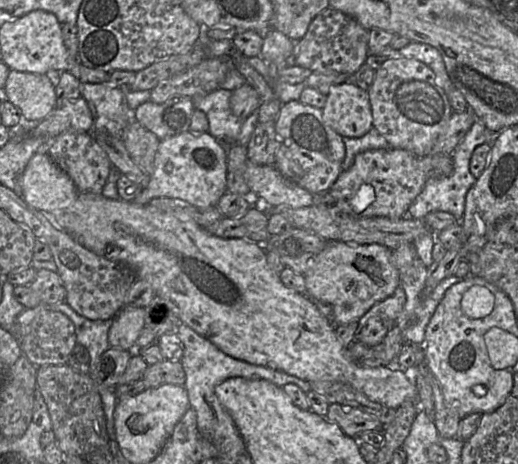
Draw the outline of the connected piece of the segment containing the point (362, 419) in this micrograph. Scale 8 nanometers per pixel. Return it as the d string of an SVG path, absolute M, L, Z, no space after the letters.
M331 403L326 419L337 423L342 431L352 438L364 431L377 431L384 435L385 426L377 417L352 406Z

